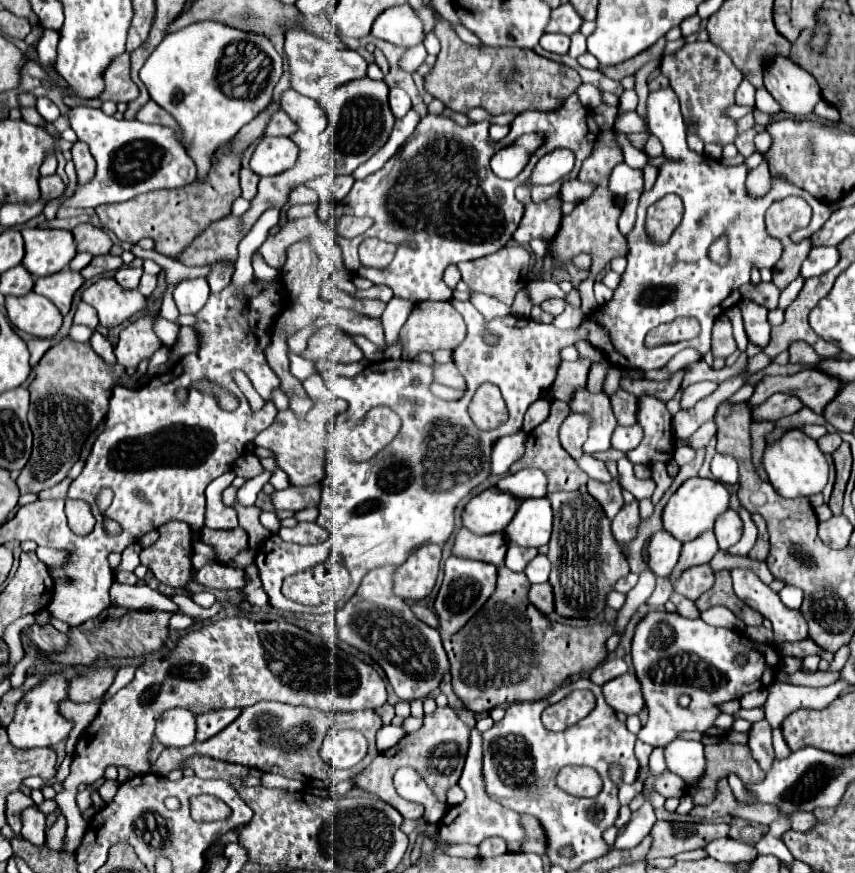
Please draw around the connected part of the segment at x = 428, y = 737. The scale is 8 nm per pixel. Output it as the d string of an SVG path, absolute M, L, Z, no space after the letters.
M446 706L446 708L438 708L434 714L424 716L424 724L418 732L414 734L406 734L396 746L380 752L374 762L356 776L356 786L364 788L370 794L376 794L380 800L392 804L404 818L412 820L412 818L420 818L424 814L424 808L420 808L420 804L412 804L408 800L404 800L396 788L394 788L394 774L398 768L402 766L410 766L414 768L422 780L428 784L428 788L432 788L434 796L440 802L446 802L446 792L458 784L460 772L464 768L464 760L466 760L466 750L468 750L468 732L470 728L456 716L456 712Z

